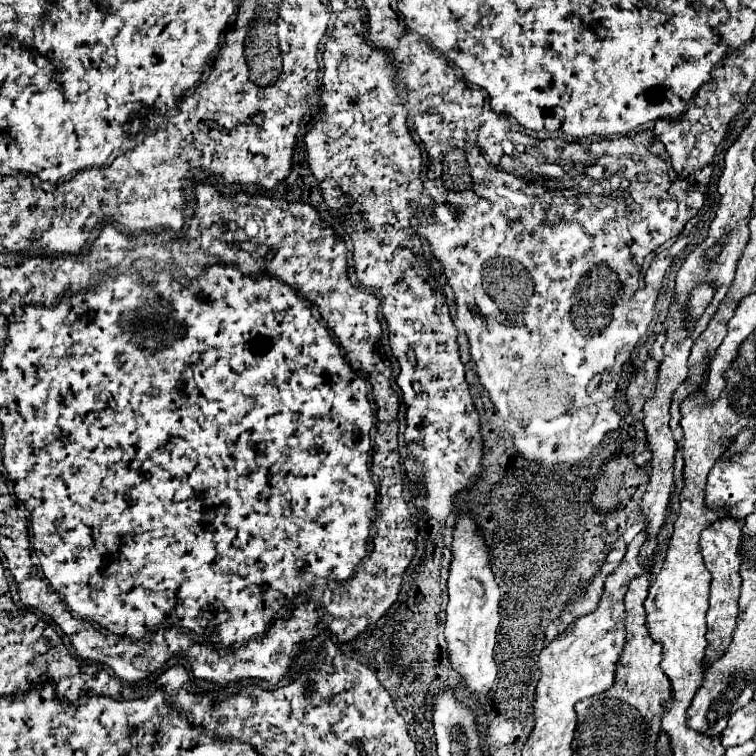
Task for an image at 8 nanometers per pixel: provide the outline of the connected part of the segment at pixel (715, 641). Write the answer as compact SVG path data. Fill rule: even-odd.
M723 519L713 523L711 527L707 527L701 535L701 553L705 559L705 565L713 577L711 581L711 593L709 593L709 613L707 613L707 641L709 641L709 649L707 649L707 663L713 663L715 659L719 659L721 649L727 649L737 625L737 615L739 615L739 587L741 587L741 575L739 575L739 565L741 565L741 557L739 557L739 539L741 539L741 527L743 527L743 519Z

